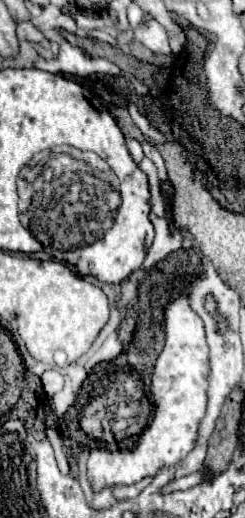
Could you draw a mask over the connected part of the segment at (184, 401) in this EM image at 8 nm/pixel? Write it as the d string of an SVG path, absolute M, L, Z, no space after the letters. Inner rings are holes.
M181 286L179 292L173 292L171 296L171 304L165 308L165 330L167 330L167 338L165 338L165 346L155 362L155 374L151 378L151 398L155 402L155 410L153 410L153 418L149 422L149 426L143 430L139 444L127 452L127 450L93 450L89 454L87 460L87 478L93 484L93 490L99 492L103 488L113 488L119 484L133 484L139 478L147 478L147 476L155 476L155 472L163 466L171 466L177 464L185 454L189 454L195 446L195 438L197 438L197 426L201 422L201 418L205 416L207 410L207 388L209 388L209 346L207 346L205 324L203 320L191 310L189 306L189 290L187 286Z

